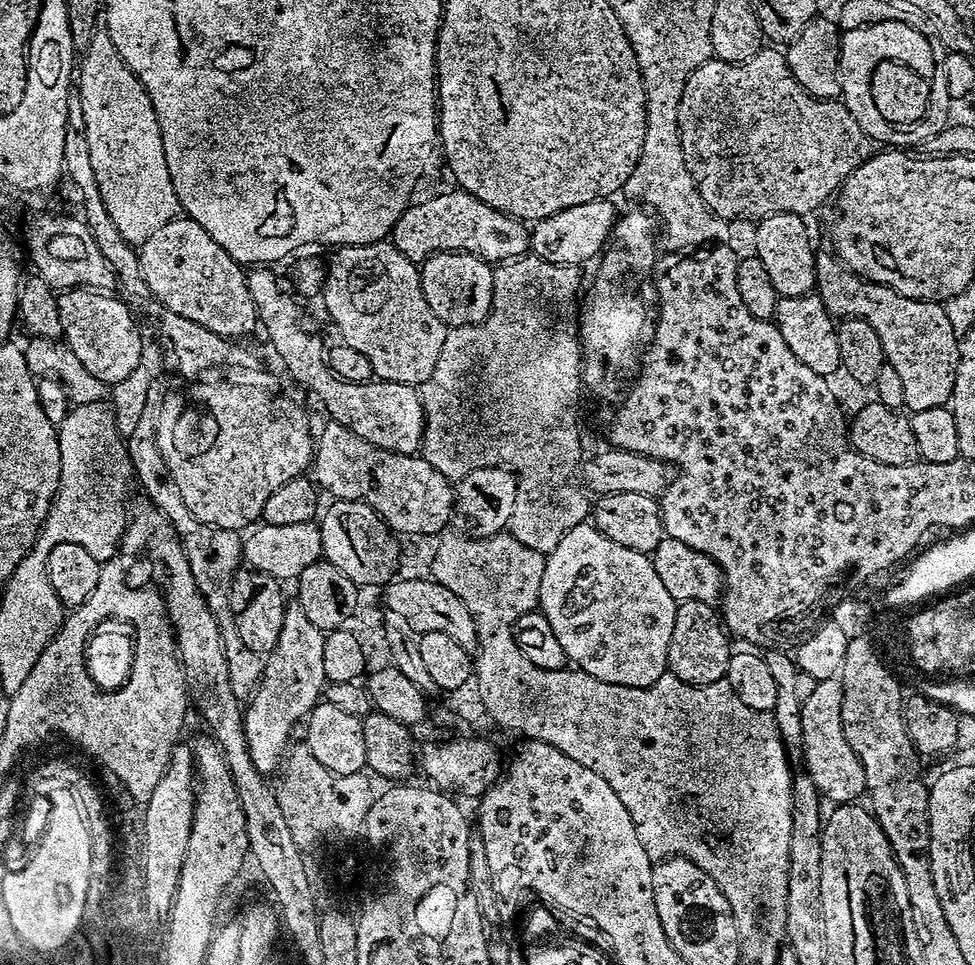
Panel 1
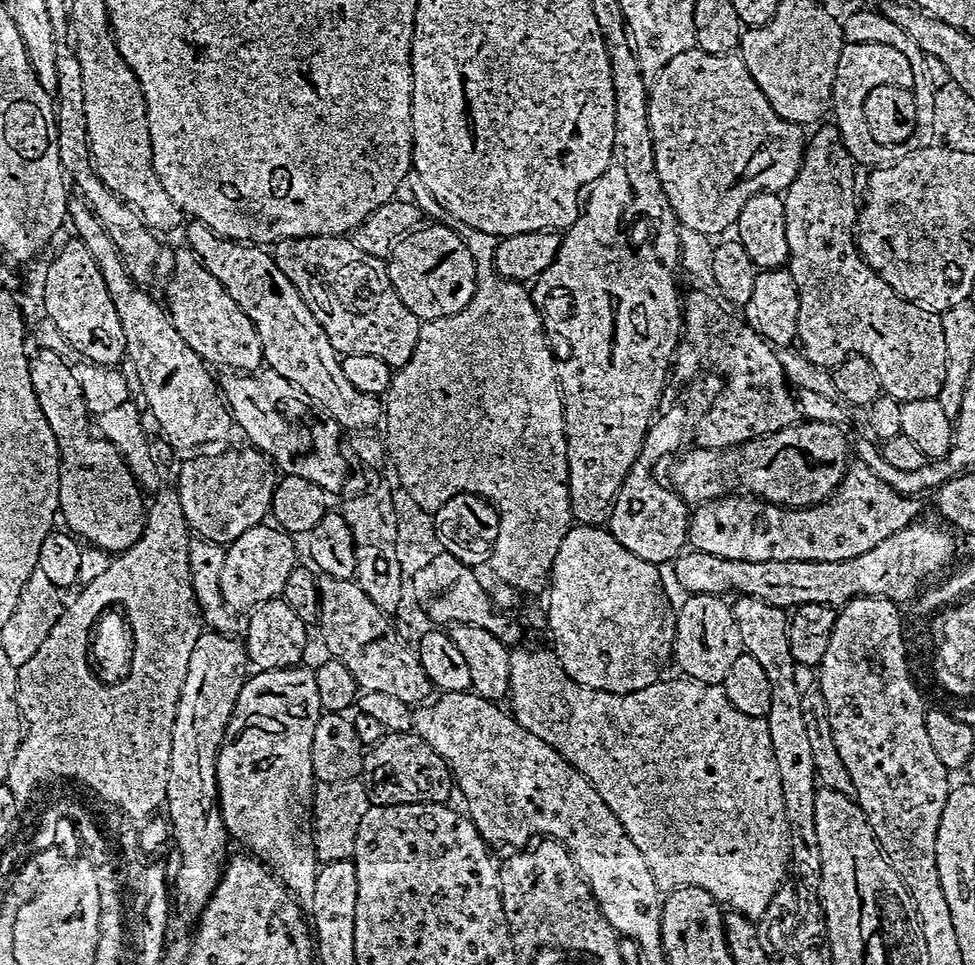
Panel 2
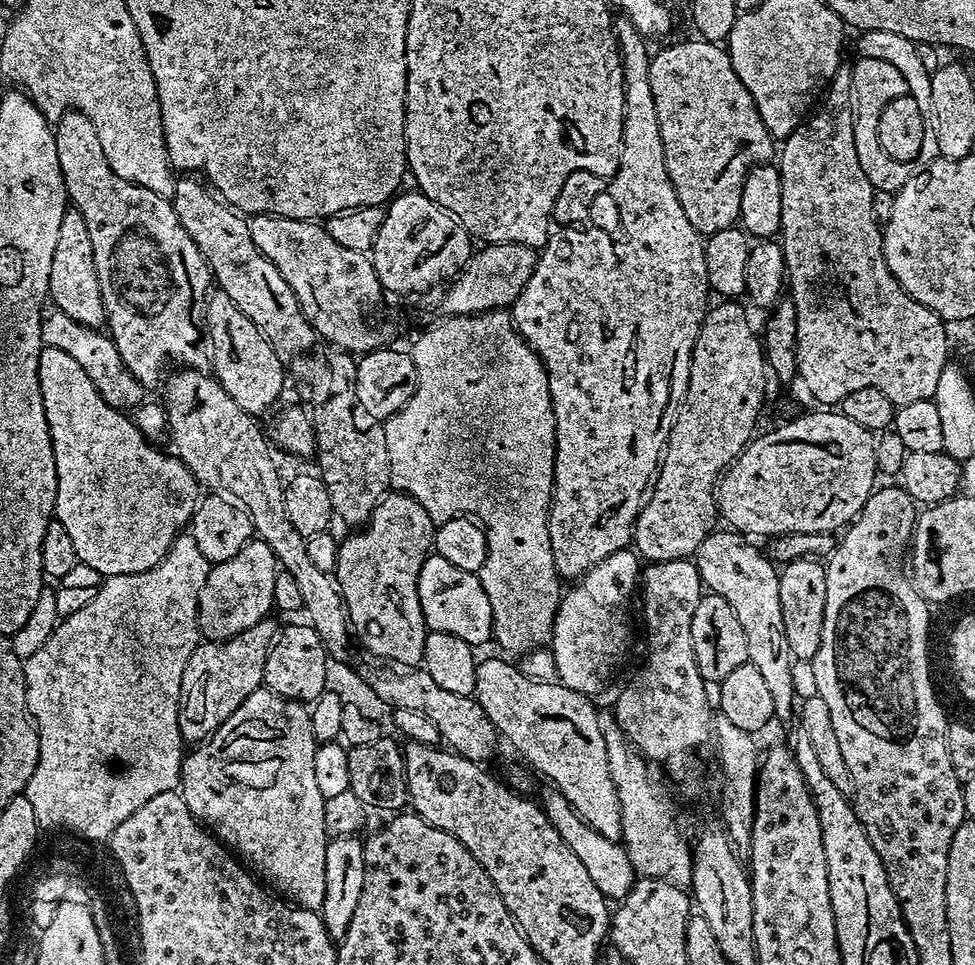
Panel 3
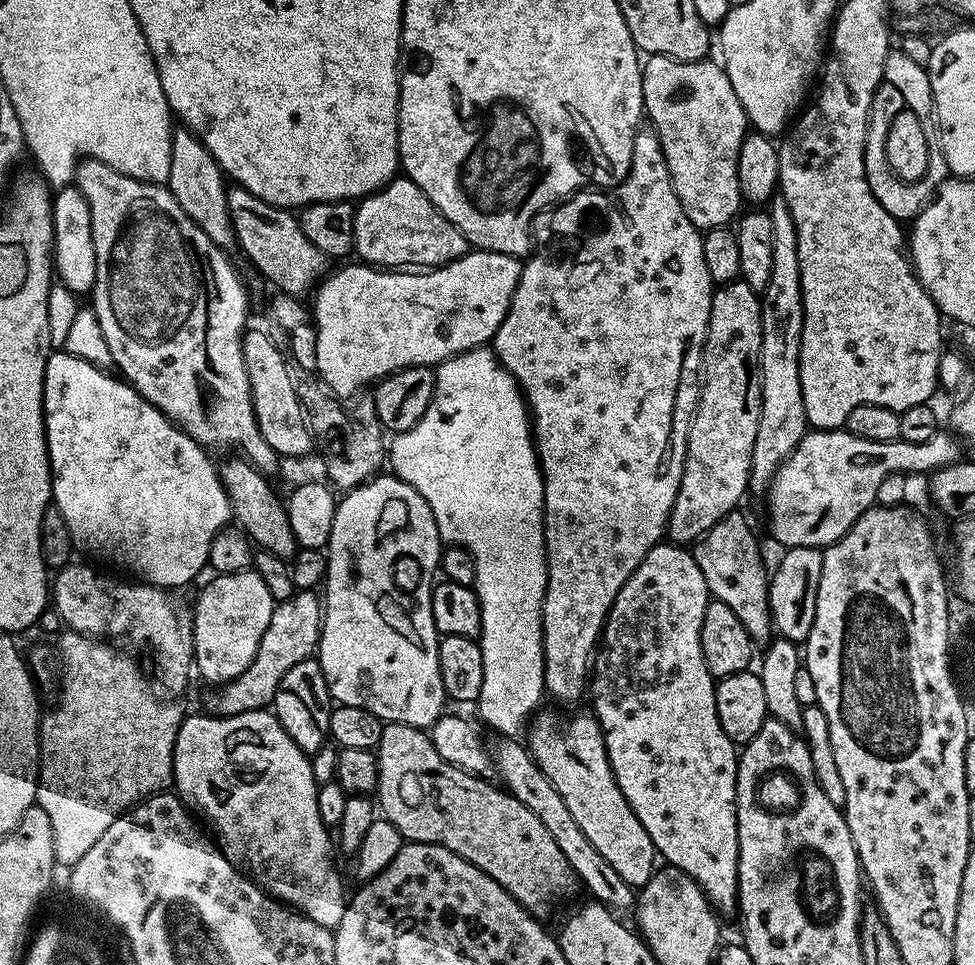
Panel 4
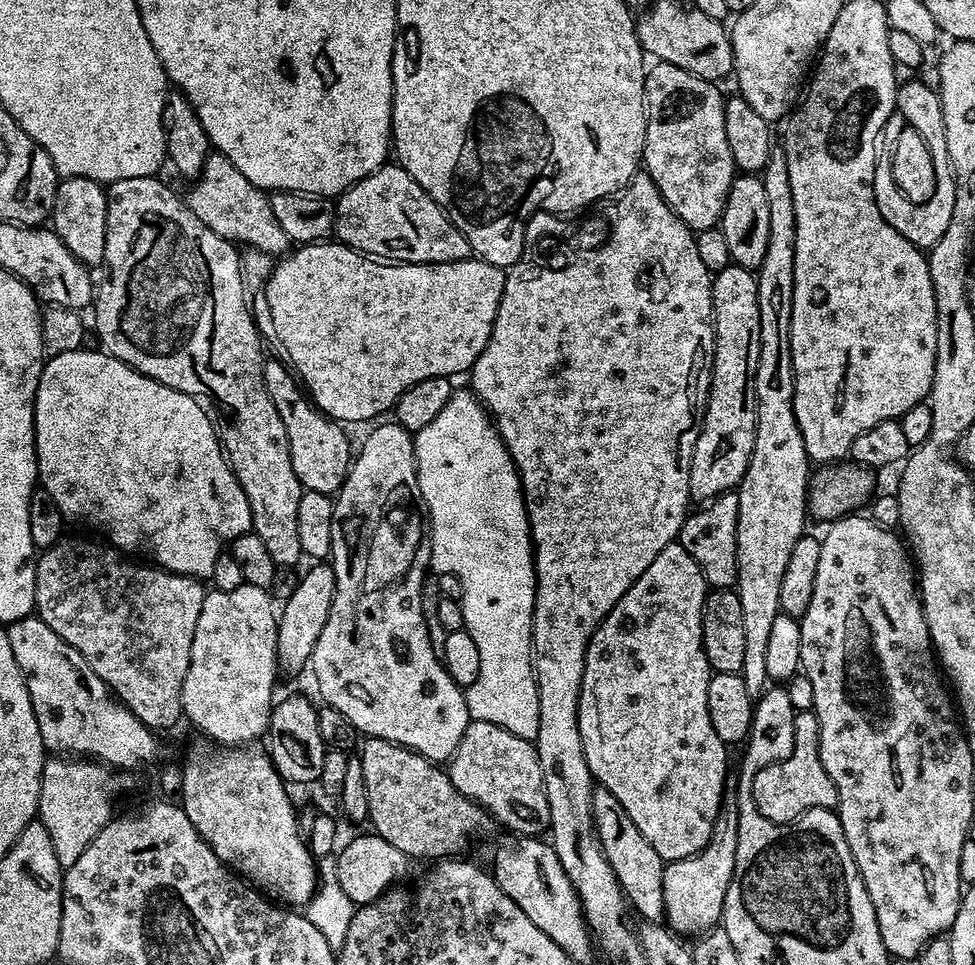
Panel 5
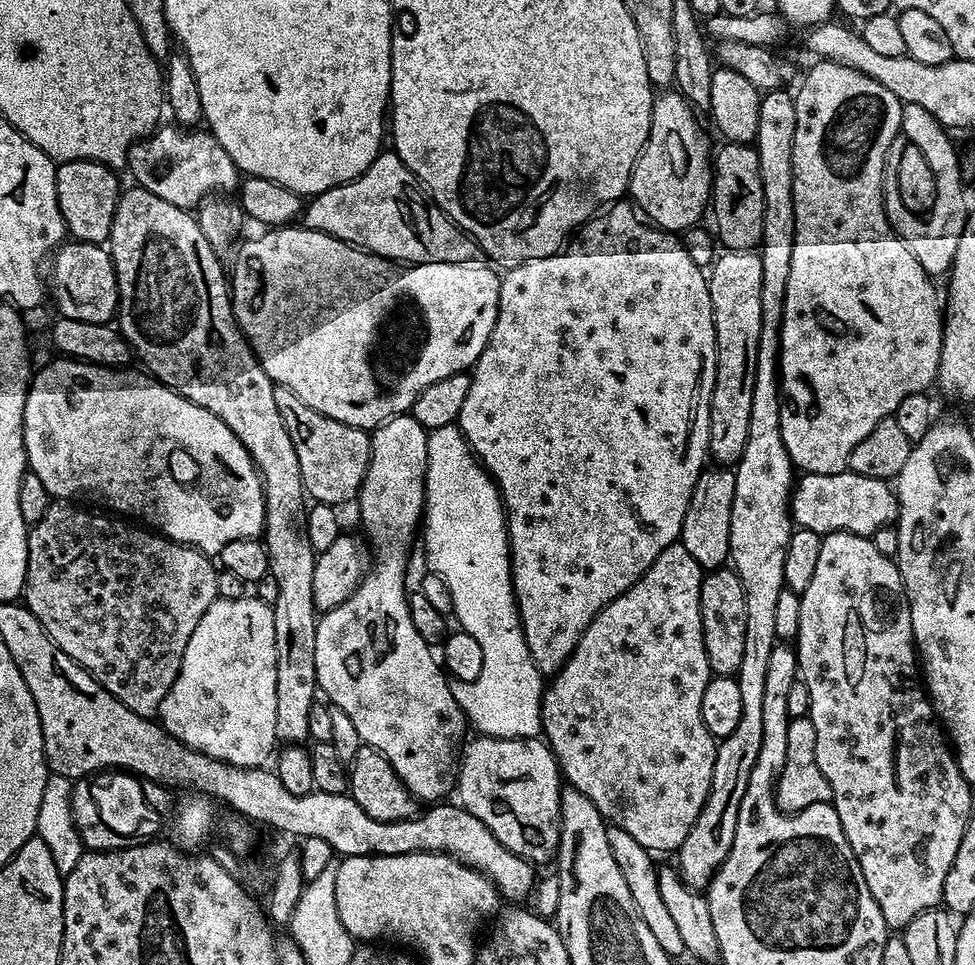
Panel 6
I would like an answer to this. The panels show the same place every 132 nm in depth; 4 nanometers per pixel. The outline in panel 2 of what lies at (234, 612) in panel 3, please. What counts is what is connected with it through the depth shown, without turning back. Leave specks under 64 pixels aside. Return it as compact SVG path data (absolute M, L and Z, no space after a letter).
M271 523L255 524L227 549L222 580L224 603L244 614L268 600L277 599L289 587L296 568L296 544L291 535Z

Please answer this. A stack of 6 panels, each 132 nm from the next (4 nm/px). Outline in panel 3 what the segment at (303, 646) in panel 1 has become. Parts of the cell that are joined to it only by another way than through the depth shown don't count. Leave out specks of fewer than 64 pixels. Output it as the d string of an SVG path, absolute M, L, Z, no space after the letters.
M261 686L258 690L254 690L254 694L250 694L250 698L246 698L246 702L242 702L242 706L238 706L238 710L234 710L234 714L230 714L230 718L226 718L224 725L215 734L208 737L206 743L199 749L201 752L196 756L196 764L200 769L193 774L192 780L185 779L182 784L182 795L186 806L197 820L211 829L221 844L231 849L241 861L251 865L281 897L287 898L293 905L313 910L323 909L326 898L326 846L330 839L324 829L324 795L318 790L318 781L314 778L314 754L317 747L318 741L312 729L311 711L301 701L288 700Z

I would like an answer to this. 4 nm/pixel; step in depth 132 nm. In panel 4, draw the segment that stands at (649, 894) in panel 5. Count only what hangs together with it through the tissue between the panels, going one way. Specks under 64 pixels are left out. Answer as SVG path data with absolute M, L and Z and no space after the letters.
M540 710L531 717L527 736L528 751L536 759L542 774L554 782L554 790L562 794L562 802L566 802L582 834L590 838L594 850L598 850L598 854L614 866L618 878L625 880L633 889L643 888L652 876L652 863L658 860L658 853L650 842L650 834L646 834L642 822L638 822L634 810L630 810L614 778L600 723L595 715L572 716L569 720L563 720L556 712Z

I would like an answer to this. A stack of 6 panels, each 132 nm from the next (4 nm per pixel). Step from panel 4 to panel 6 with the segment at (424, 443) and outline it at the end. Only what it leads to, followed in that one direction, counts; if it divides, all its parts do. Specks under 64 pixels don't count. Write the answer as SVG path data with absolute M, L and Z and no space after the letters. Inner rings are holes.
M448 452L444 456L444 472L448 476L452 476L448 480L448 484L432 484L429 483L424 489L425 509L422 513L422 536L424 532L424 560L427 571L437 572L442 578L442 582L446 582L446 586L450 586L450 594L452 595L452 612L459 627L466 634L470 634L470 638L475 638L479 648L482 649L482 670L478 674L478 678L474 678L472 684L457 683L453 687L452 693L458 702L460 709L464 711L467 723L472 724L477 729L477 733L486 736L497 736L498 738L510 738L511 740L531 740L539 737L542 732L542 697L546 687L545 681L542 679L540 672L536 669L534 658L530 654L530 650L526 646L526 638L522 630L522 622L520 621L520 612L516 608L516 595L512 589L512 550L508 547L508 522L506 519L506 509L502 503L502 497L489 473L485 471L479 463L464 460L464 456L460 452ZM468 476L468 484L460 484L460 480L466 479Z

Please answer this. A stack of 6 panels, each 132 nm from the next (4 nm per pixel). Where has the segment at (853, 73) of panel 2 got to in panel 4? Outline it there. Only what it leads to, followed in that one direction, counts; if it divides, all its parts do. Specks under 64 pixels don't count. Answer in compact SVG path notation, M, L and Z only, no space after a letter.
M880 84L870 106L870 122L864 147L864 173L866 182L870 186L870 194L874 194L878 206L882 206L882 210L886 210L886 214L890 214L896 220L911 222L915 220L920 210L928 205L934 193L926 187L924 179L903 180L898 178L898 174L890 170L890 162L886 162L886 134L890 134L890 126L893 125L894 118L905 111L901 92L889 84Z

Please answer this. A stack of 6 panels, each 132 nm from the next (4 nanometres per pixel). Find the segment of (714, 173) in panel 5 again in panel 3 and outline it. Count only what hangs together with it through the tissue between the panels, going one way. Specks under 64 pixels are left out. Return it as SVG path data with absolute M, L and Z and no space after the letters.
M703 38L695 39L684 40L681 44L672 44L669 48L664 48L660 53L655 53L652 56L650 62L650 90L654 94L654 106L658 110L658 130L662 130L662 154L666 154L666 174L670 174L670 182L678 194L678 202L682 202L682 210L686 210L686 218L690 218L690 226L694 226L705 237L710 237L718 230L733 227L739 221L744 179L748 177L748 171L756 165L769 163L773 159L774 148L772 152L772 144L774 145L774 138L766 130L750 90L746 90L746 86L742 86L742 78L738 78L727 51L719 43Z

